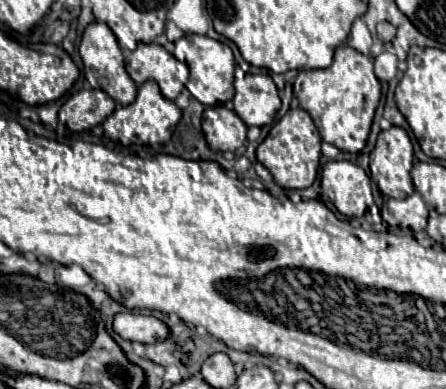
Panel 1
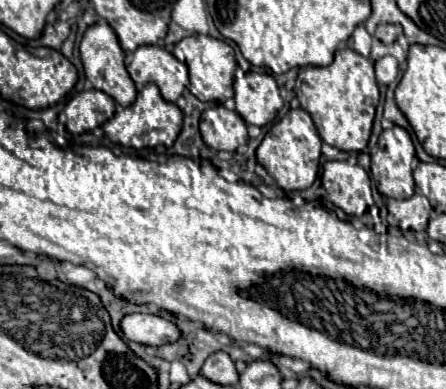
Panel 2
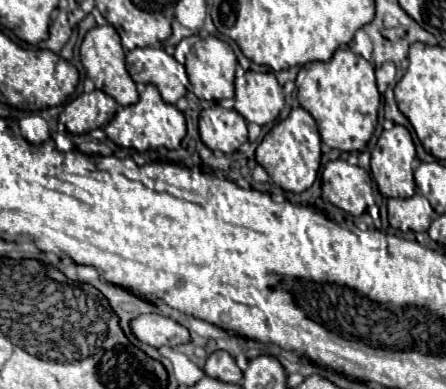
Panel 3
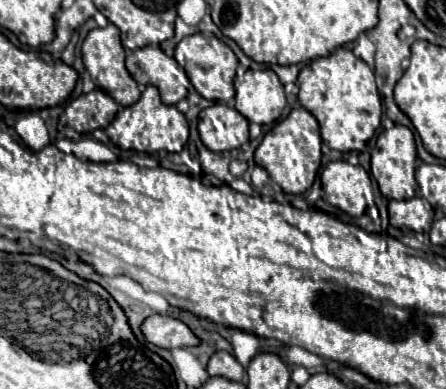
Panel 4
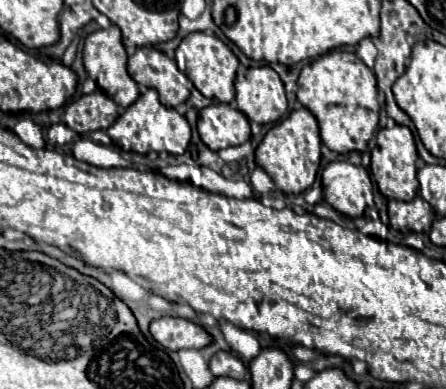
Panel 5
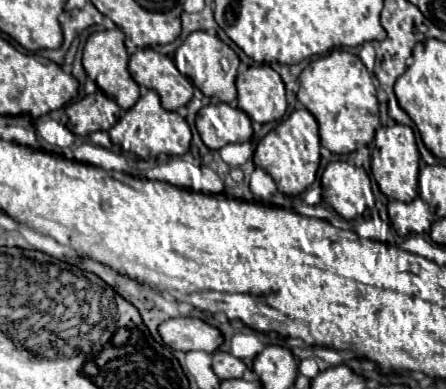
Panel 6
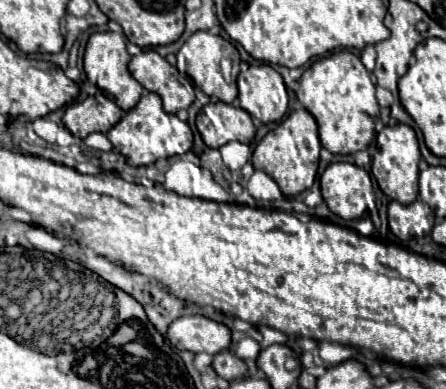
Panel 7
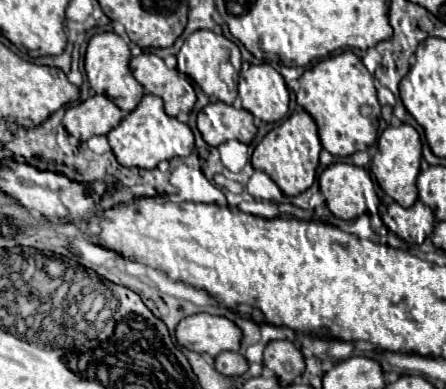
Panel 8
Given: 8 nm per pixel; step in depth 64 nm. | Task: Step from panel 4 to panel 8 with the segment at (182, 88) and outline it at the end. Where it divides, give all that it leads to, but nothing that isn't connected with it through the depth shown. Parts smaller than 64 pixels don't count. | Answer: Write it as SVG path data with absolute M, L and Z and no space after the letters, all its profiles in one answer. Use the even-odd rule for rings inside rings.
M144 52L130 60L130 70L150 94L164 100L168 116L178 116L180 112L188 114L194 108L196 94L192 82L178 70L166 68L162 58Z

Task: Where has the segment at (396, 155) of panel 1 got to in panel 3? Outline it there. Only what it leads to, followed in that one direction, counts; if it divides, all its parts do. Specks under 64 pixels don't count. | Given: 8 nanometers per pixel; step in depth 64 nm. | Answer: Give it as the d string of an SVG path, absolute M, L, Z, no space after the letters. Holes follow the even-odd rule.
M394 126L384 130L371 152L370 173L378 190L388 198L410 198L416 192L412 160L416 148L408 128Z

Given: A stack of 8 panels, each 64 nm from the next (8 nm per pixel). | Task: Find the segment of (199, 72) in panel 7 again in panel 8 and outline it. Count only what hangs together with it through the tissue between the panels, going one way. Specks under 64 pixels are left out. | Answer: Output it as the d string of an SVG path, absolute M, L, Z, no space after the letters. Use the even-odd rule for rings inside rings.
M196 30L184 40L184 46L176 58L177 70L196 82L204 94L216 96L226 104L232 104L238 97L236 80L242 65L241 52L234 42L222 34L214 34L212 30Z

